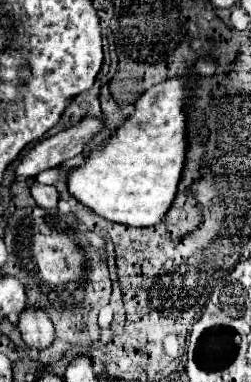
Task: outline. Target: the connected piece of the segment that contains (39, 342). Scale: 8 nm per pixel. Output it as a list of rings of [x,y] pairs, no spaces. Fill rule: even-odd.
[[[33,307],[23,309],[19,315],[19,321],[17,321],[17,327],[19,327],[27,347],[45,349],[53,343],[51,317],[41,309],[33,309]]]

